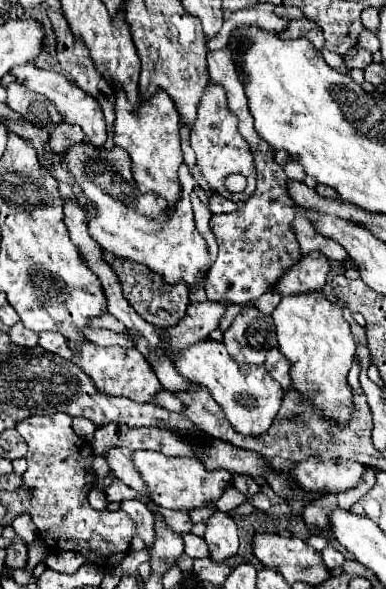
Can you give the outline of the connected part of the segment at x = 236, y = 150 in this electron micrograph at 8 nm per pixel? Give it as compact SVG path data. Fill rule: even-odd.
M208 80L208 86L204 88L204 94L200 98L198 104L198 114L196 114L196 122L192 126L190 132L190 144L196 152L196 164L202 170L204 178L210 182L210 186L224 198L232 200L232 202L244 202L248 196L252 196L252 192L256 190L256 168L252 164L252 152L246 144L246 140L240 136L238 132L238 120L236 116L232 116L232 112L228 112L228 100L226 100L226 92L224 88L220 88L220 84L216 84L214 80ZM230 174L244 174L248 180L248 186L244 192L240 194L232 194L226 190L224 180Z

